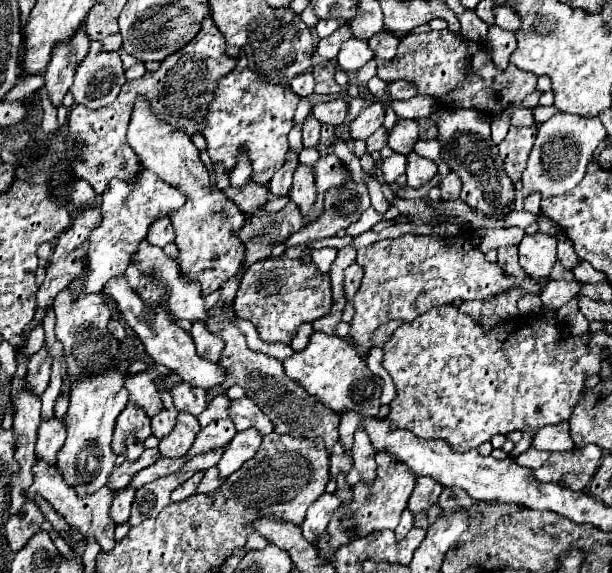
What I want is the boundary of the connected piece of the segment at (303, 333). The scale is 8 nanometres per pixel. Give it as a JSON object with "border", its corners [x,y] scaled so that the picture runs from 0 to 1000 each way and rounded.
{"border":[[[495,565],[495,569],[485,576],[485,583],[479,586],[479,593],[475,593],[479,611],[482,611],[482,614],[489,614],[492,607],[498,607],[498,600],[505,597],[505,586],[508,586],[511,579],[515,579],[515,576],[511,576],[511,569],[508,569],[508,565]]]}

